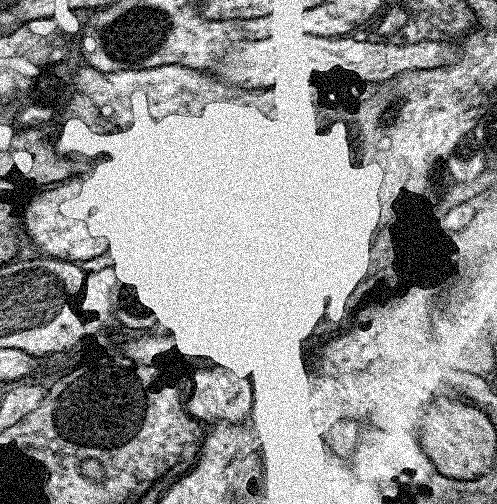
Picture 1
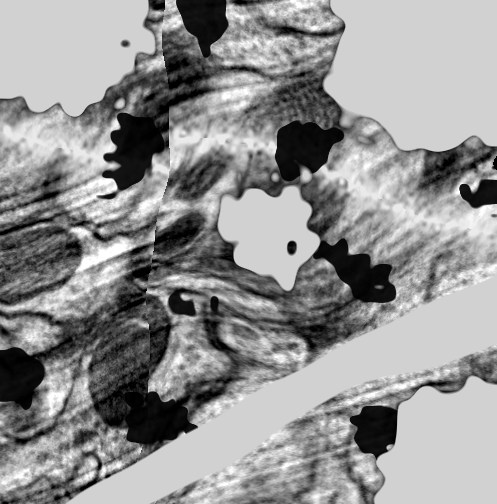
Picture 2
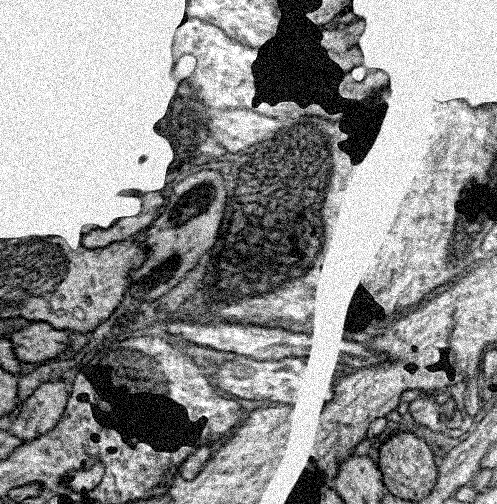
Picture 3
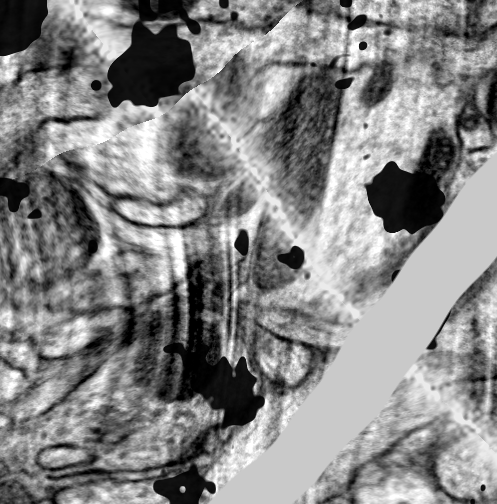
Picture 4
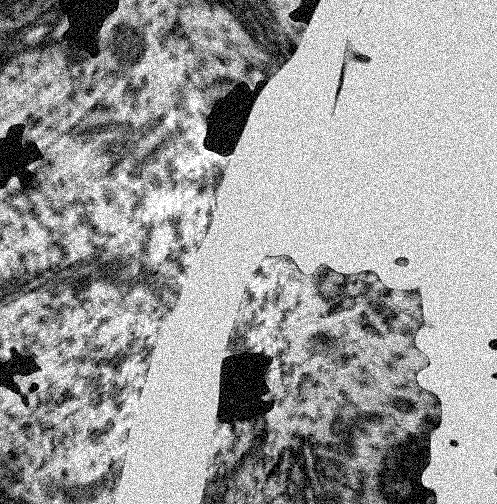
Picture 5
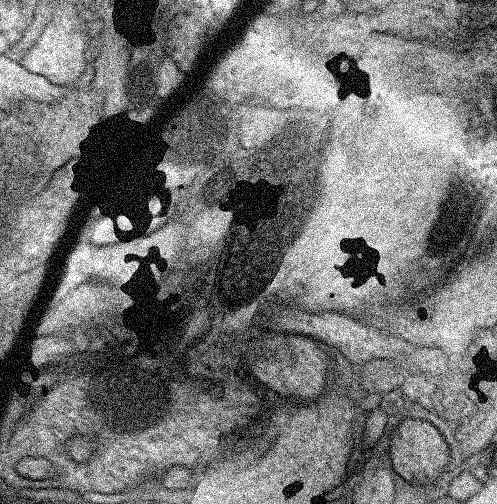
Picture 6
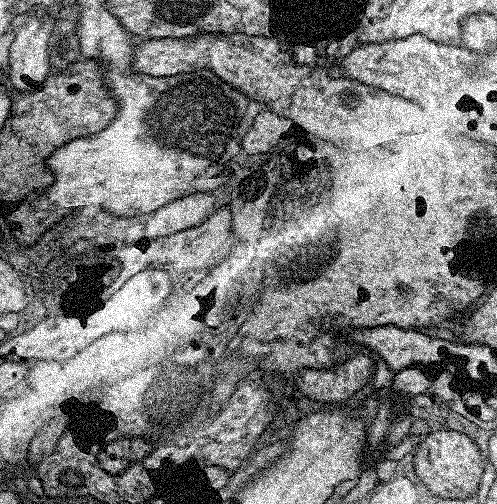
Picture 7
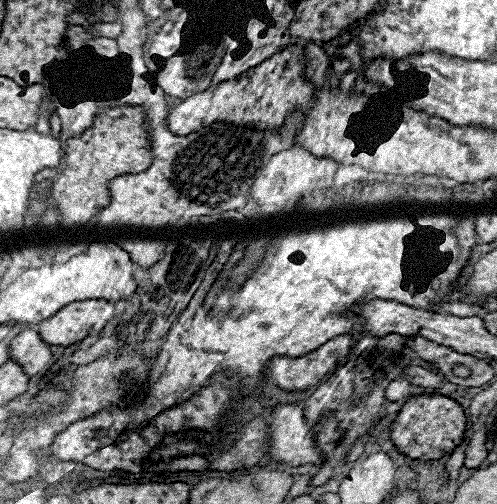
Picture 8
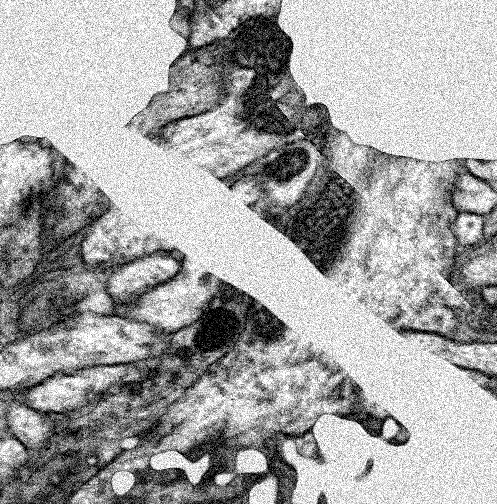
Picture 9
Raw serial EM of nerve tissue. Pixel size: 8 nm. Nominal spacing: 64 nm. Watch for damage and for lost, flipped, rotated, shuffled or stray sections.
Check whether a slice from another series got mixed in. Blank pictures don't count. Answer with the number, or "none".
5

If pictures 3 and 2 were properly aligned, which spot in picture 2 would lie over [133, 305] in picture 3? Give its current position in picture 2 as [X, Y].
[139, 292]

